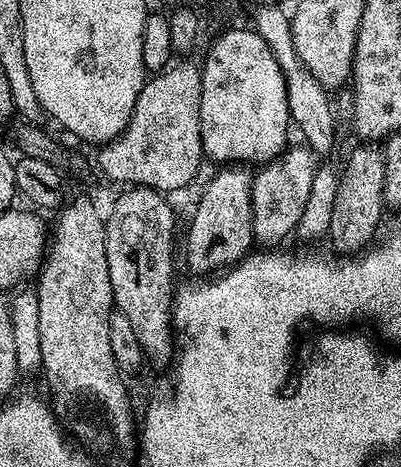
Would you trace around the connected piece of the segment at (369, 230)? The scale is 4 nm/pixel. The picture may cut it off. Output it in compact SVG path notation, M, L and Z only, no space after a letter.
M360 145L348 157L339 174L328 240L342 255L354 255L365 250L379 223L382 209L385 210L384 181L385 165L383 152L374 145Z

